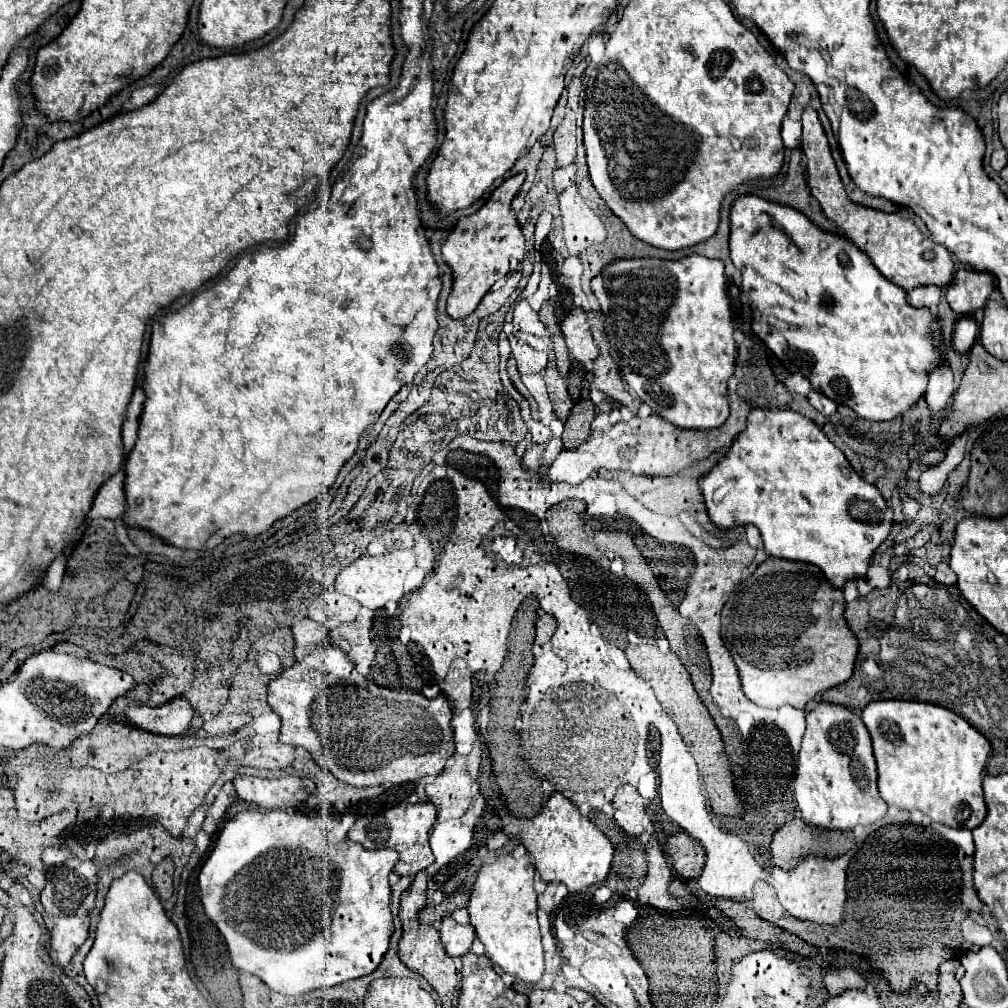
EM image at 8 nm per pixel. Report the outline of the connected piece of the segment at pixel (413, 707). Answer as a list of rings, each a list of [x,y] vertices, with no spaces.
[[[400,629],[388,643],[392,649],[386,653],[386,659],[376,659],[372,673],[366,677],[354,669],[354,663],[340,647],[328,645],[318,647],[308,655],[308,659],[284,669],[268,685],[268,705],[282,719],[280,741],[294,747],[304,747],[320,767],[332,771],[340,781],[354,787],[408,781],[440,773],[444,763],[455,752],[453,738],[446,742],[446,715],[450,715],[446,697],[428,701],[420,691],[422,685],[418,673],[424,671],[424,661],[418,659],[416,667],[416,657],[424,657],[426,653],[420,651],[412,639],[402,637]]]

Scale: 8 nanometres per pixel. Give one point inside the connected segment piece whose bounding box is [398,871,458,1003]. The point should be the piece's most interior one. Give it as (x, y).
(420, 949)

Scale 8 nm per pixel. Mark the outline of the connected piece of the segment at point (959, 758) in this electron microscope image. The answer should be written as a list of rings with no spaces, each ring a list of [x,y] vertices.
[[[872,701],[862,711],[878,765],[878,789],[888,805],[928,813],[954,829],[974,829],[986,817],[982,771],[990,743],[966,719],[940,705],[920,701]]]

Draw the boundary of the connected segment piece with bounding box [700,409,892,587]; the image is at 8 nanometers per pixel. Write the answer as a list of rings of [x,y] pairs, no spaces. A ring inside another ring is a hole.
[[[754,409],[748,415],[746,431],[734,439],[730,451],[700,479],[700,489],[708,517],[718,529],[754,525],[762,535],[768,555],[814,563],[834,587],[842,587],[848,579],[866,575],[872,553],[888,537],[892,527],[892,509],[880,491],[850,467],[844,453],[814,421],[790,409]]]

